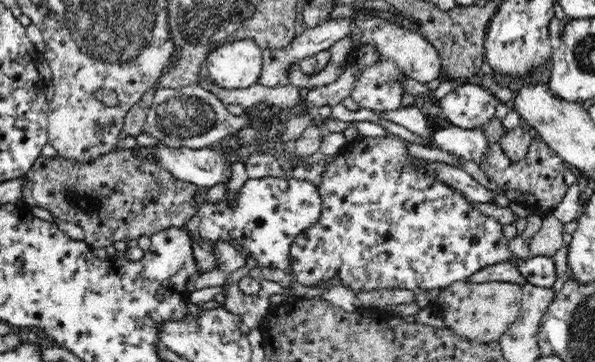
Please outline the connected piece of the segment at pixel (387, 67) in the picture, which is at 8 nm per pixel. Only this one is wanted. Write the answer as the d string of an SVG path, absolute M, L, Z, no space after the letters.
M378 59L358 75L351 93L358 105L375 112L392 111L400 107L405 90L401 87L399 78L404 76L392 60Z

